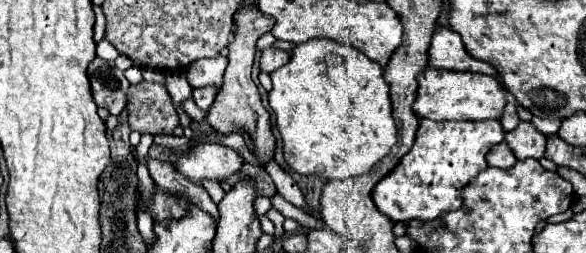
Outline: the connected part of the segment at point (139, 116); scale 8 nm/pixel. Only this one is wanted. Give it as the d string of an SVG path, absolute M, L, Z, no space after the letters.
M140 81L128 89L128 125L138 133L170 135L178 127L178 113L164 85Z

